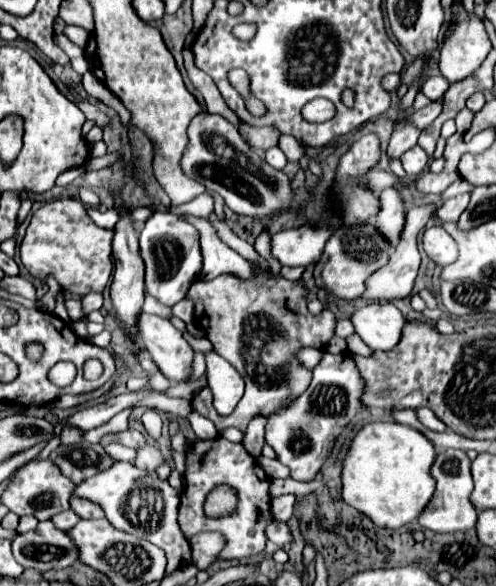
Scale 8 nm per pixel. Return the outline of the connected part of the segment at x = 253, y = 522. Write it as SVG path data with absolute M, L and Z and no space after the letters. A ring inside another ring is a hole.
M223 437L213 441L195 441L191 443L185 455L185 501L181 493L179 507L179 525L185 539L201 531L219 531L225 537L225 547L217 555L217 559L247 559L259 555L267 545L265 527L273 521L271 513L271 497L269 497L271 479L265 475L261 465L245 451L243 445L231 443ZM227 483L233 485L241 497L241 509L237 509L237 517L227 517L225 521L209 521L205 513L201 513L201 505L213 485Z

